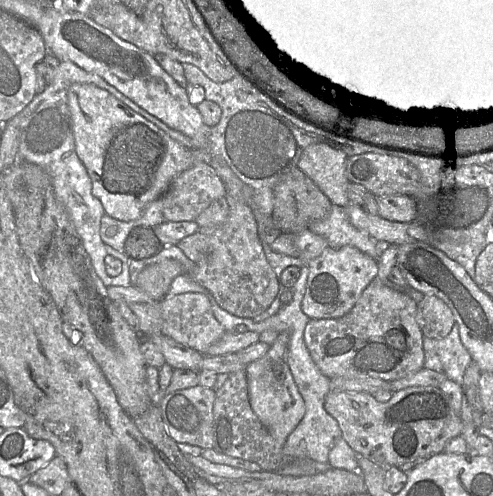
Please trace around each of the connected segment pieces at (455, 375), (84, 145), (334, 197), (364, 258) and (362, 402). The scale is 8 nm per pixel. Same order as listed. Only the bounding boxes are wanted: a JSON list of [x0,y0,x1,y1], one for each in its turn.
[[433,323,473,385],[68,84,209,222],[297,143,349,207],[301,246,378,319],[325,386,464,467]]

